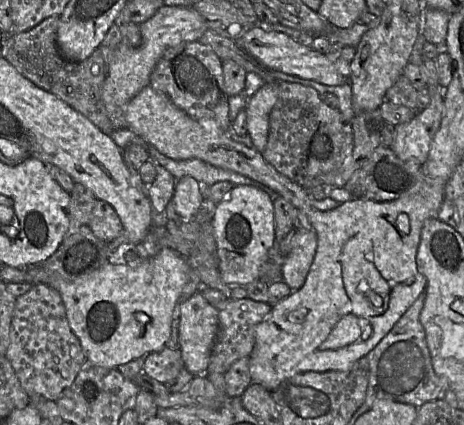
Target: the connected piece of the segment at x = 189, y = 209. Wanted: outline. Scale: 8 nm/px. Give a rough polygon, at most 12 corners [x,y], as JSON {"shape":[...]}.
{"shape":[[177,179],[172,201],[182,220],[205,204],[204,186]]}

